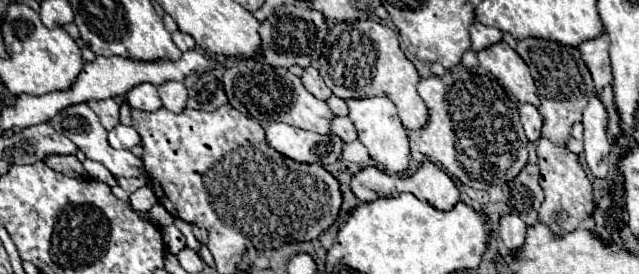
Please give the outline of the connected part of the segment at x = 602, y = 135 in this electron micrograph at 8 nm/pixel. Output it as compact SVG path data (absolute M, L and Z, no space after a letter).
M598 94L590 96L584 108L584 160L596 178L606 178L610 168L610 142L606 138L608 110Z

